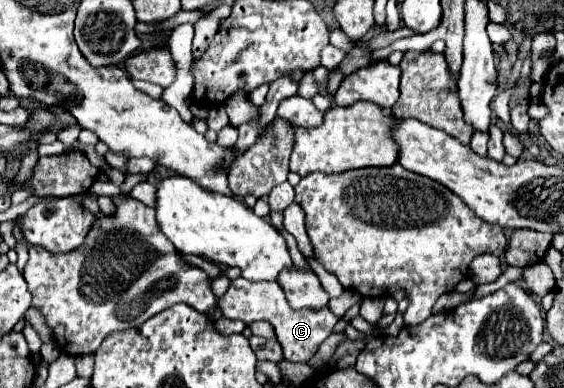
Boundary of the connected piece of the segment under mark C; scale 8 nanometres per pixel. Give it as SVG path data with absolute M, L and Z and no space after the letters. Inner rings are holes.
M238 277L230 283L224 297L218 299L218 307L224 309L222 313L224 313L226 319L240 319L246 327L252 325L254 321L268 321L274 327L276 339L280 341L280 345L284 349L284 359L292 361L292 363L310 361L310 357L316 353L320 343L332 333L334 325L340 321L340 317L336 317L330 309L320 309L320 311L300 309L294 311L288 305L284 291L280 289L276 281L252 282L244 279L244 277Z

